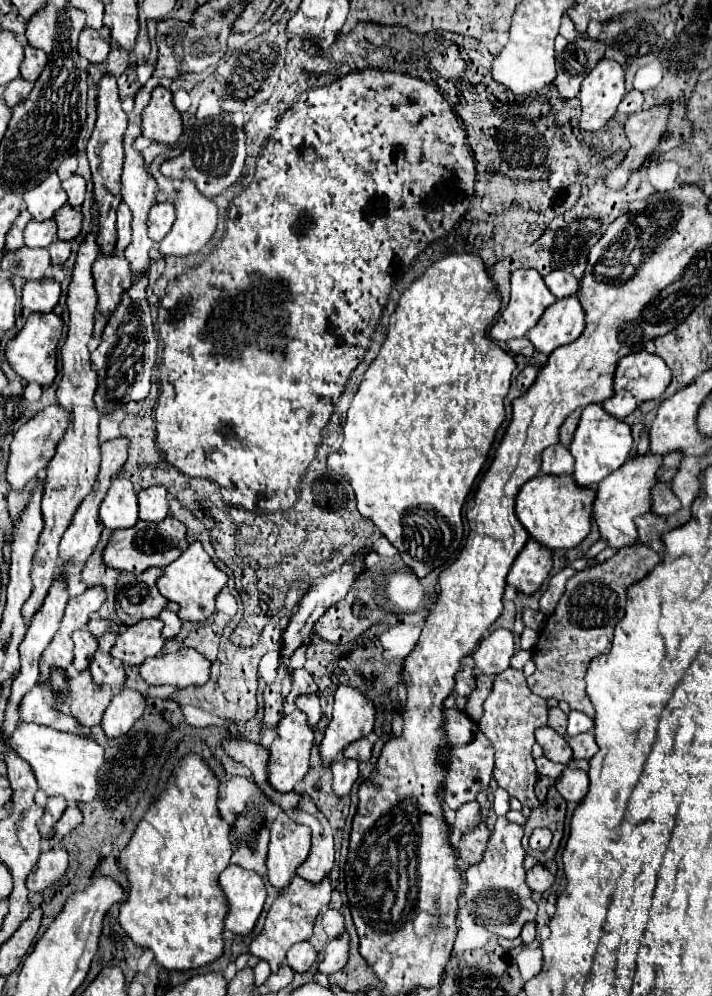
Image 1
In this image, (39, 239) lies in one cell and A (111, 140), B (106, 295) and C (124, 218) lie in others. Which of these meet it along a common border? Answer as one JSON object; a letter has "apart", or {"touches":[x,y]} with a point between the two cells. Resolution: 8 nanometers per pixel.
{"A":"apart","B":"apart","C":"apart"}

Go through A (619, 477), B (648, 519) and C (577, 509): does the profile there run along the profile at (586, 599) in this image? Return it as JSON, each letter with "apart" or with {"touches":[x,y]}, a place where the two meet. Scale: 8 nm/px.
{"A":{"touches":[628,546]},"B":{"touches":[649,547]},"C":"apart"}

